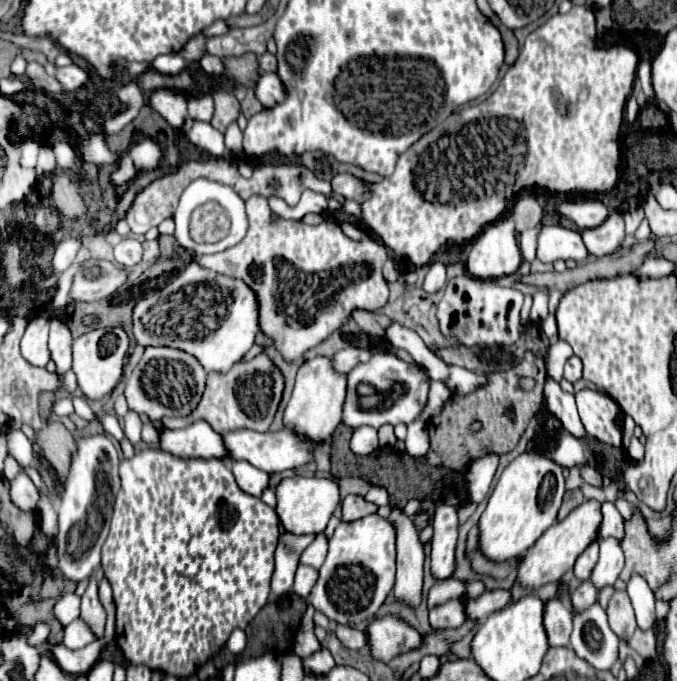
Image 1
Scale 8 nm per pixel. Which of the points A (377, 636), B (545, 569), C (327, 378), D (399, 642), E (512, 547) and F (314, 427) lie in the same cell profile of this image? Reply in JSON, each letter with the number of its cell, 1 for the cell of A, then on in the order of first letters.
{"A":1,"B":2,"C":3,"D":1,"E":4,"F":3}

